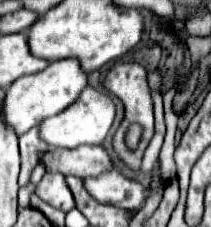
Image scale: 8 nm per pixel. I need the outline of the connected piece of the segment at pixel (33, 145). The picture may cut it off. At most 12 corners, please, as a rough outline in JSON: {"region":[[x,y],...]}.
{"region":[[38,127],[20,137],[20,187],[30,183],[38,153],[48,145],[38,137]]}

